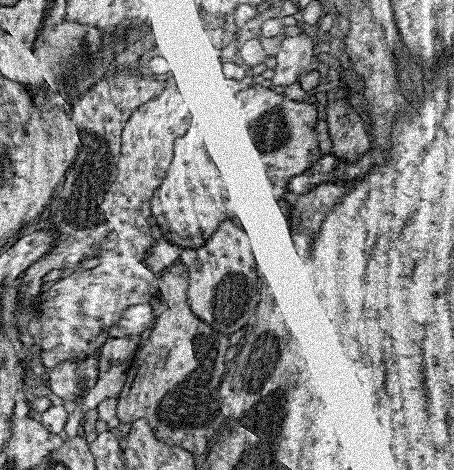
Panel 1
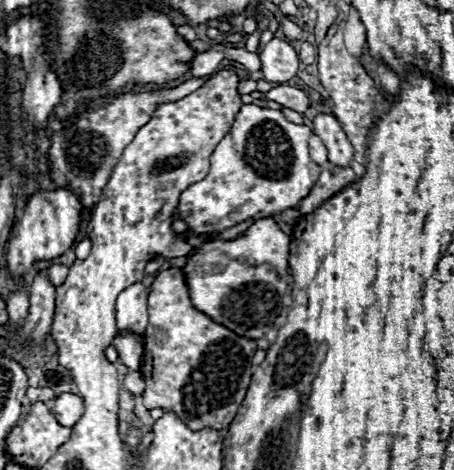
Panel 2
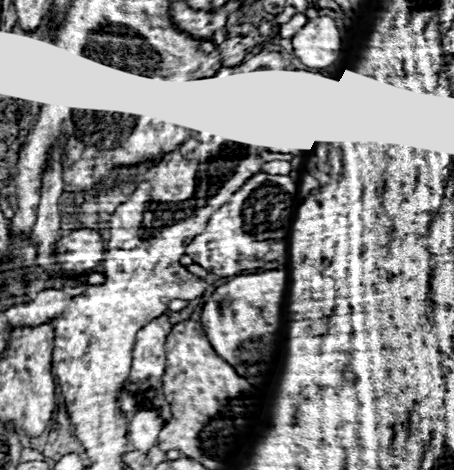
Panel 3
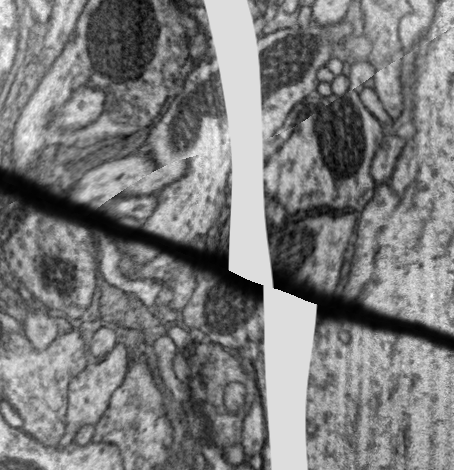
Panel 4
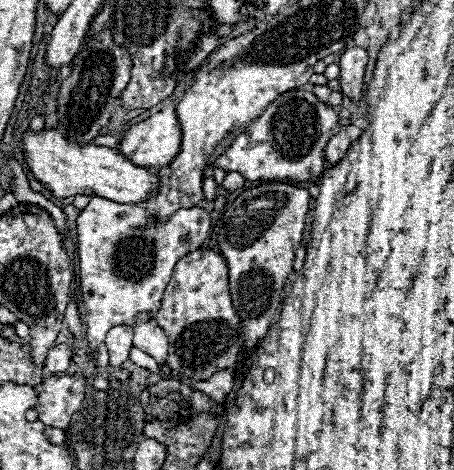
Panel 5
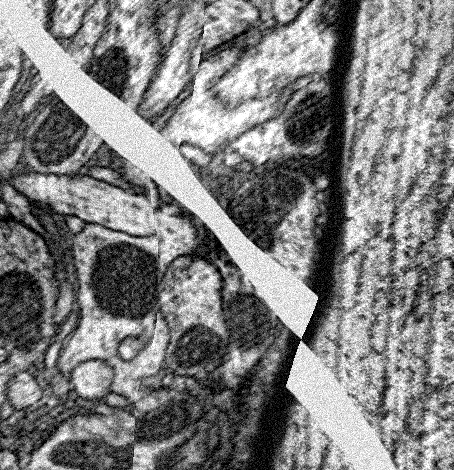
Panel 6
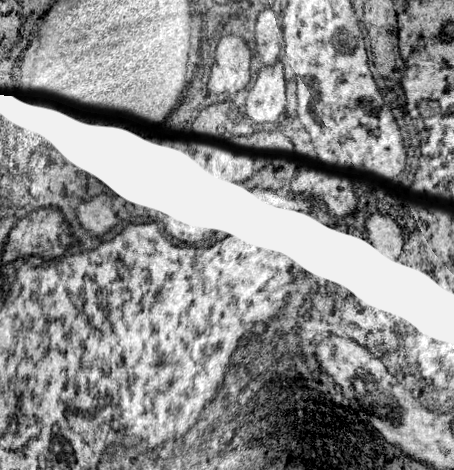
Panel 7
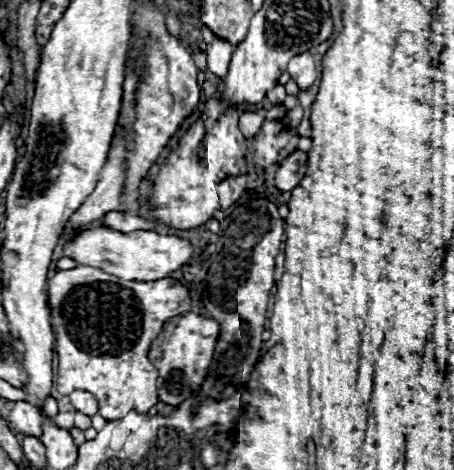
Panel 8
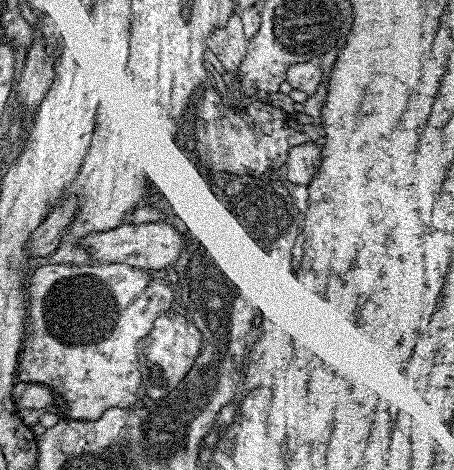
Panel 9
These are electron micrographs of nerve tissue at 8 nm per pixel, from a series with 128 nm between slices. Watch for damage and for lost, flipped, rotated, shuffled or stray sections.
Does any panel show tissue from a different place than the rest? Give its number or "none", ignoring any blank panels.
7

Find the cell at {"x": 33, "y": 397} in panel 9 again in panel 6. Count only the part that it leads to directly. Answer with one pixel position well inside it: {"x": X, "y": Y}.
{"x": 93, "y": 380}

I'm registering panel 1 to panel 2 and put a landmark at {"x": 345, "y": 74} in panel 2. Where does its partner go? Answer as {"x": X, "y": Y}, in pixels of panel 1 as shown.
{"x": 368, "y": 38}

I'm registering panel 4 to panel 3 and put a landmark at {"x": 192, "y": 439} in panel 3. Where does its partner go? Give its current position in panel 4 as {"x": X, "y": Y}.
{"x": 203, "y": 313}

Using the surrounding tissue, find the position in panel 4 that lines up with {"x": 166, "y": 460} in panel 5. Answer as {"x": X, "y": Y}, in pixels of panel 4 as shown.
{"x": 215, "y": 428}

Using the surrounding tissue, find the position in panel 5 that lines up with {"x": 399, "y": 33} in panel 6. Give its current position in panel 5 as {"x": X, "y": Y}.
{"x": 426, "y": 52}

